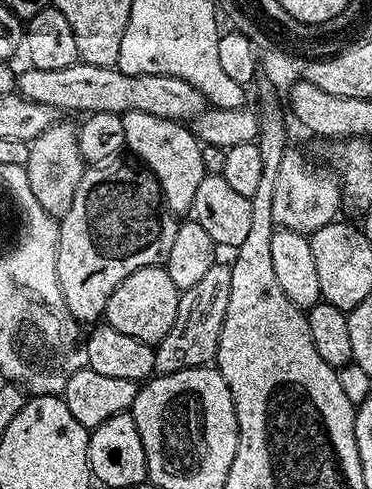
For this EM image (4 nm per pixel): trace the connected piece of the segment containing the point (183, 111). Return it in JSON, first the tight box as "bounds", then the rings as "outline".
{"bounds":[17,62,207,123],"outline":[[[75,62],[60,70],[42,71],[41,68],[26,68],[17,77],[17,89],[20,96],[53,106],[57,111],[85,111],[93,113],[124,114],[139,110],[143,114],[155,115],[157,118],[168,118],[170,121],[185,123],[199,117],[206,108],[207,102],[200,91],[192,84],[176,76],[145,75],[130,76],[122,73],[117,67],[97,67],[95,64]]]}

